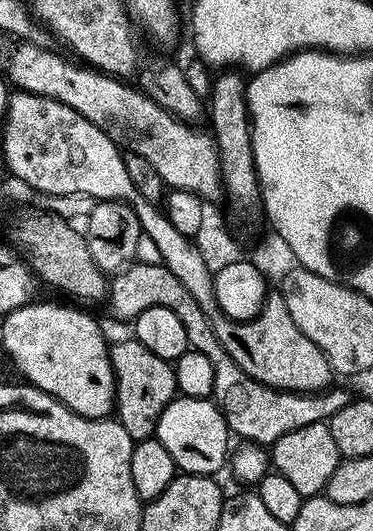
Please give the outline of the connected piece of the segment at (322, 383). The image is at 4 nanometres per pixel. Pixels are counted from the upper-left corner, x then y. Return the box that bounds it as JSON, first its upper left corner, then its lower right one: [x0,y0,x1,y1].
[193,289,333,393]

